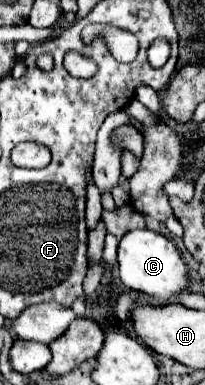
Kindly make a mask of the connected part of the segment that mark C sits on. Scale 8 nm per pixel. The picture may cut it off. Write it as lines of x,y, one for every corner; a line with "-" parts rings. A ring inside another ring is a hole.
133,229
133,231
125,233
119,241
117,263
119,263
119,273
121,273
123,285
161,299
161,303
157,303
157,305
177,303
177,295
187,287
185,263
175,247
175,243
161,233
155,233
149,229

